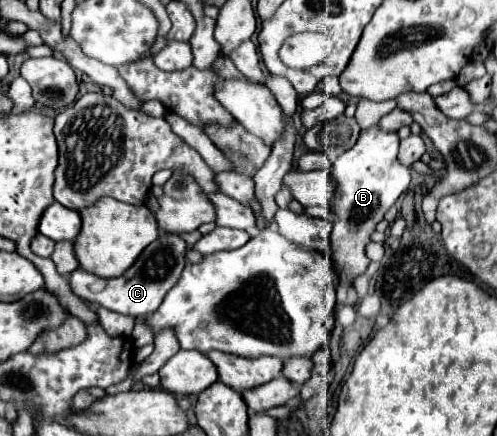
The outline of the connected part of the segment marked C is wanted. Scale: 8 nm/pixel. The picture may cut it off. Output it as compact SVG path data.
M164 231L156 239L156 243L148 245L140 259L120 277L114 279L102 279L94 273L88 273L84 269L76 269L70 273L70 289L74 295L78 295L86 303L98 303L110 311L130 315L130 317L148 317L152 315L164 301L164 295L172 289L172 283L180 277L180 271L184 269L186 243L178 235L166 235Z

